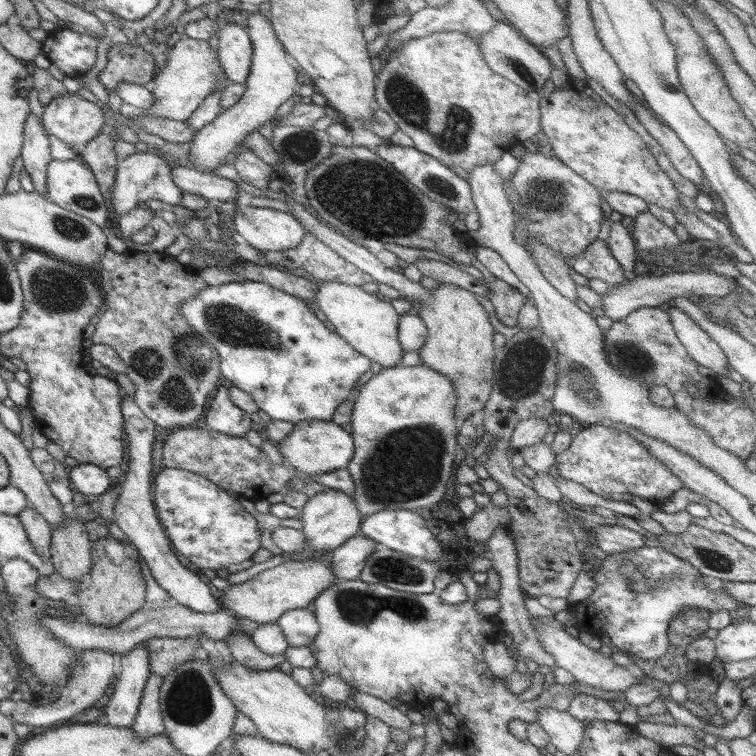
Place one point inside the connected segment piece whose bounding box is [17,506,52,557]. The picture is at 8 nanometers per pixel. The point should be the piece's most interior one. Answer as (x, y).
(38, 531)

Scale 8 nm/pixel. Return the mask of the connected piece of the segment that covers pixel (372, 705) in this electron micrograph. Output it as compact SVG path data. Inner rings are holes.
M356 691L350 696L356 706L360 710L364 710L367 716L373 716L378 720L384 721L391 728L399 728L409 732L412 721L408 719L406 714L403 714L398 707L384 702L384 700L376 698L375 696Z

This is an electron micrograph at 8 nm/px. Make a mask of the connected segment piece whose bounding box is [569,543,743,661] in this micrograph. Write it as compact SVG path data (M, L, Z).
M650 543L626 553L611 554L598 561L596 565L591 576L596 581L597 587L588 598L573 603L569 612L574 616L579 631L587 630L590 634L608 636L615 646L615 650L629 654L632 658L648 661L664 655L670 647L667 638L670 620L688 608L700 608L700 610L708 610L712 613L718 612L718 610L734 612L743 606L732 595L727 596L724 588L710 591L707 584L708 579L700 574L696 567L662 547L653 548Z

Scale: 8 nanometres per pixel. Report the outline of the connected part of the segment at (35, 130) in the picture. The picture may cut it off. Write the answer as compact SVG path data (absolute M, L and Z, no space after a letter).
M30 112L26 119L20 158L24 169L32 178L34 192L47 197L46 171L52 161L50 150L50 135L44 128L43 122Z

